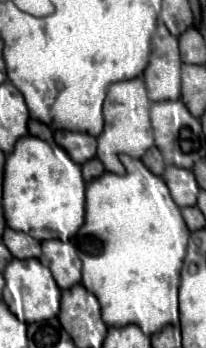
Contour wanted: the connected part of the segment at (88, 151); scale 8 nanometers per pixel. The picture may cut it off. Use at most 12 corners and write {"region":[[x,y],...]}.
{"region":[[56,131],[54,141],[78,165],[96,155],[96,137]]}

